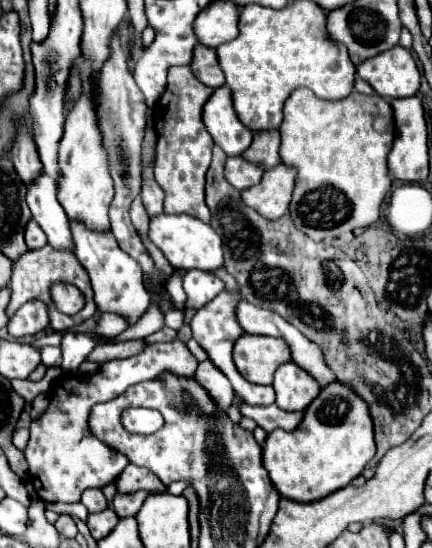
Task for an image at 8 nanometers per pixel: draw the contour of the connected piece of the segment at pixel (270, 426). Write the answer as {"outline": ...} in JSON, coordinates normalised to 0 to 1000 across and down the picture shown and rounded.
{"outline":[[[558,734],[553,752],[558,752],[558,759],[590,766],[595,777],[604,777],[613,788],[632,788],[637,781],[678,785],[692,777],[692,770],[701,763],[701,752],[664,752],[664,748],[650,748],[641,737],[576,741],[572,734]]]}

